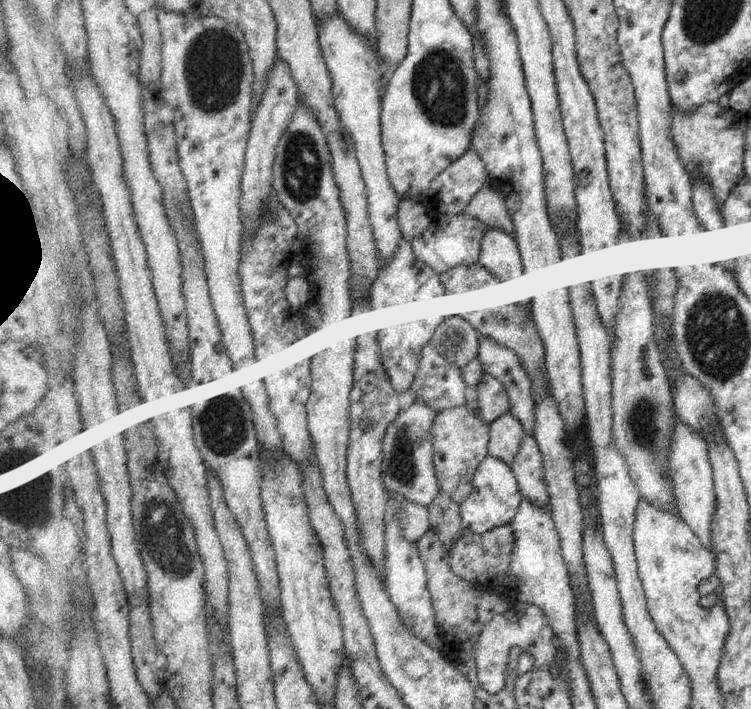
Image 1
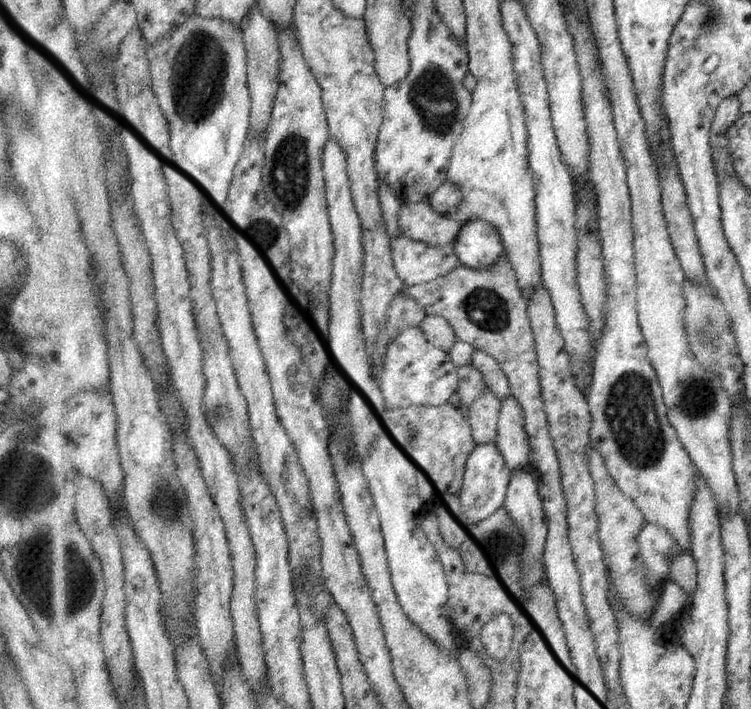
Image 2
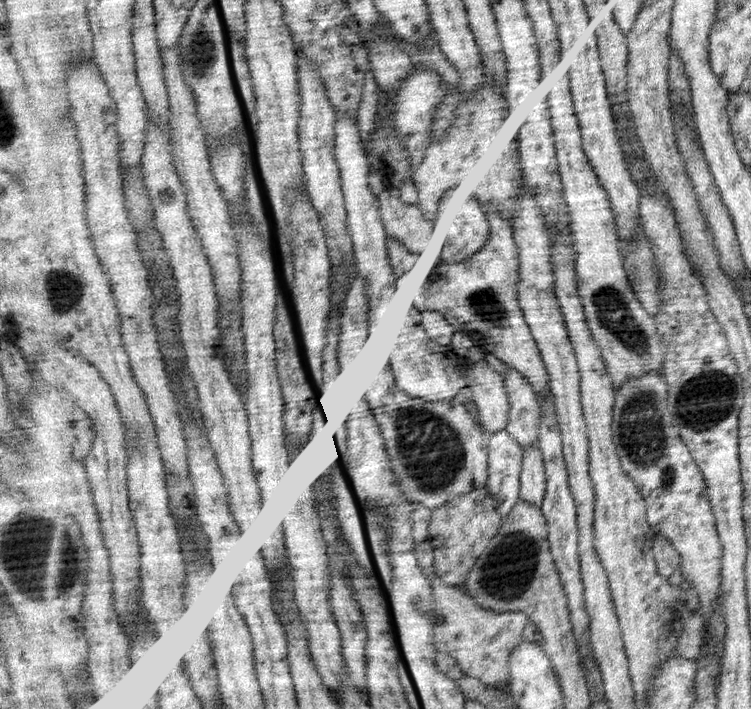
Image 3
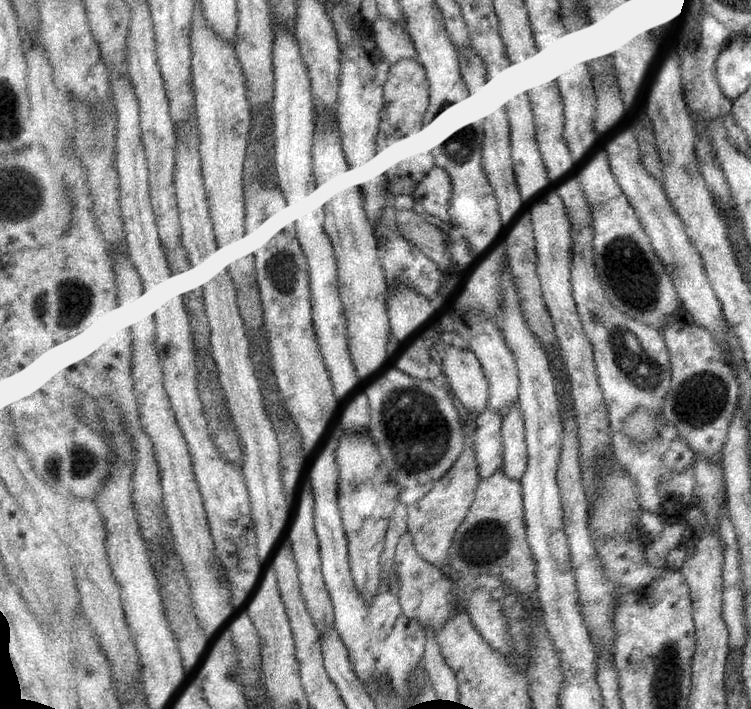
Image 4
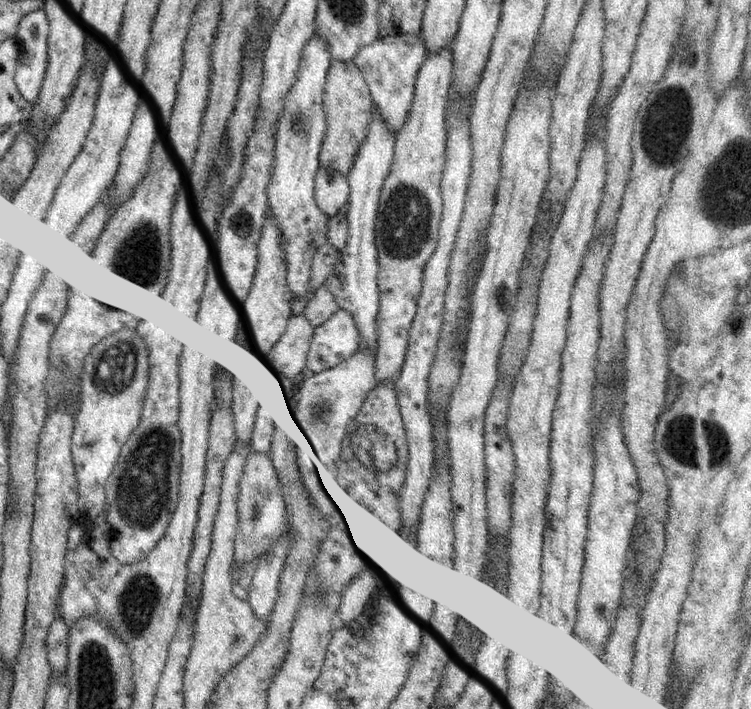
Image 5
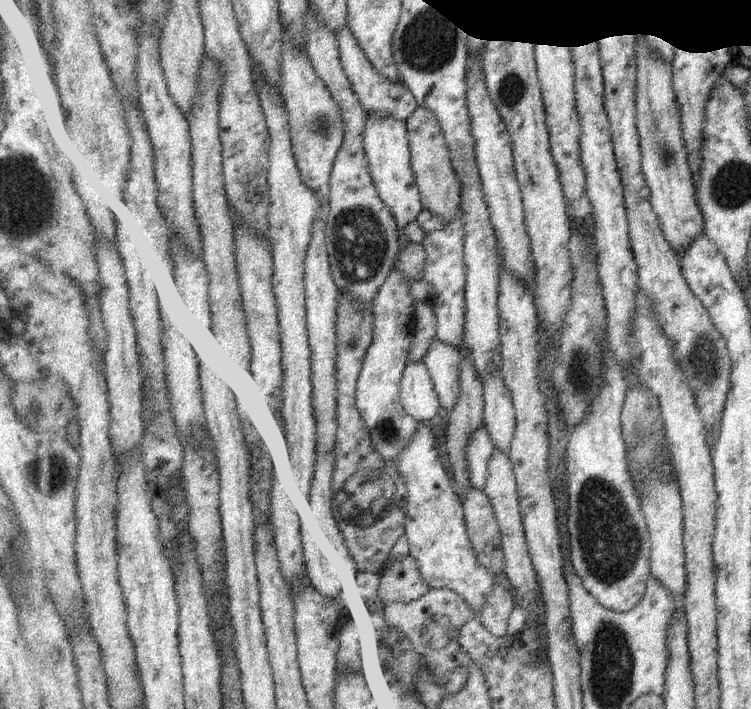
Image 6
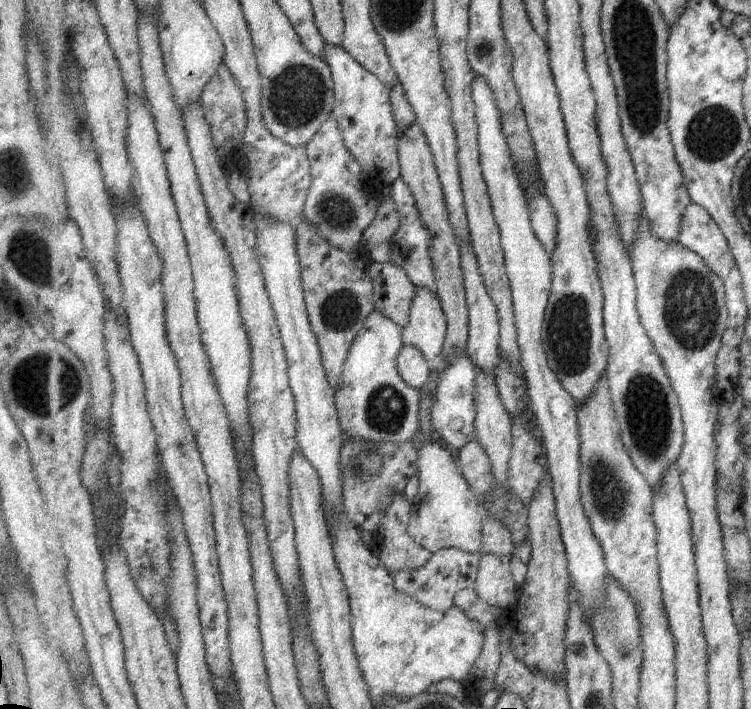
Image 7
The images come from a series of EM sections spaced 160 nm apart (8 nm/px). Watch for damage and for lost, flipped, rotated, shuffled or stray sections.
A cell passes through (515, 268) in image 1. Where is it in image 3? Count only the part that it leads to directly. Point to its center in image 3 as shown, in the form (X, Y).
(466, 230)

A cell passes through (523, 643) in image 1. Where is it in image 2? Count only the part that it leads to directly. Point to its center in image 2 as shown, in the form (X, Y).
(498, 637)

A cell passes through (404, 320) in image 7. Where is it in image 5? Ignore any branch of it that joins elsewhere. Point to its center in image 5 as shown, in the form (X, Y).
(320, 306)

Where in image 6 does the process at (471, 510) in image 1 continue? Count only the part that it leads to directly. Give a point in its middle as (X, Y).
(482, 448)

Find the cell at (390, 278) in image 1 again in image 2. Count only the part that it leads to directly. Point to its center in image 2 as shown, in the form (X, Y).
(404, 313)

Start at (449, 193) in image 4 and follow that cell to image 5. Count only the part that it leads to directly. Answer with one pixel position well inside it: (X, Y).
(330, 191)

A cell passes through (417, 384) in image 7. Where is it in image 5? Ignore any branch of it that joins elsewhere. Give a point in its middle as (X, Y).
(335, 339)

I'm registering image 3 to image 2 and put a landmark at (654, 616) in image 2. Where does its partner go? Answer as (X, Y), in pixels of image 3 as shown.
(661, 619)

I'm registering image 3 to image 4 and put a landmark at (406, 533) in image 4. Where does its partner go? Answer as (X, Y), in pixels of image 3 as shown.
(423, 555)

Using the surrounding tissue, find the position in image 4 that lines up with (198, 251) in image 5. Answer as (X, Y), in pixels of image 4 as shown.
(568, 265)

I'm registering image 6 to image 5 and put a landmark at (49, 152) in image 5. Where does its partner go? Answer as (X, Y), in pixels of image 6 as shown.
(731, 221)

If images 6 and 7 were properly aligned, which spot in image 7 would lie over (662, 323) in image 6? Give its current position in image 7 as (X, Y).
(650, 276)

